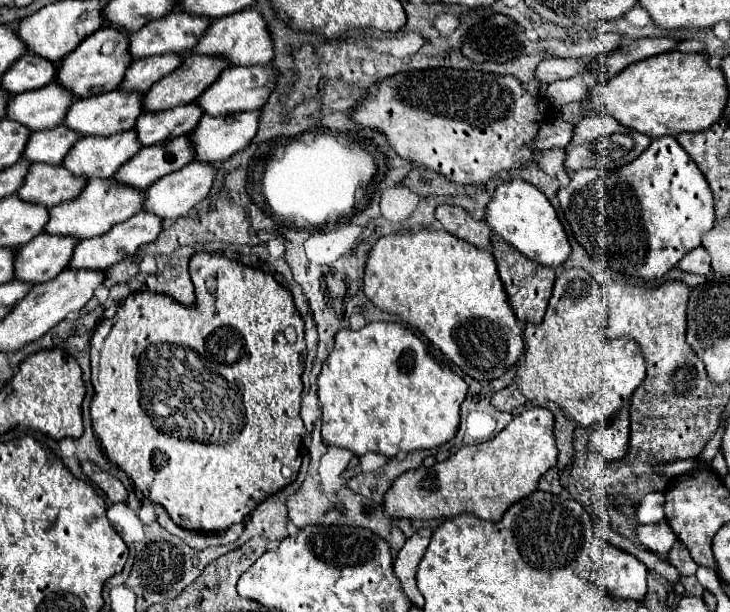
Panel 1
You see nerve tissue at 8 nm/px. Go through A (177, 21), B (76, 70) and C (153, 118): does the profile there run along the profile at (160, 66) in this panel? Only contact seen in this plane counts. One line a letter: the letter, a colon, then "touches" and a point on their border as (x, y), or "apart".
A: touches (158, 54)
B: touches (125, 73)
C: apart

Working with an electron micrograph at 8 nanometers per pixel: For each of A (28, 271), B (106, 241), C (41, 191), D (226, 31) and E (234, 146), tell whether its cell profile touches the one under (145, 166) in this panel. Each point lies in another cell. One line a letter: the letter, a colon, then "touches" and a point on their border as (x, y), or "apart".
A: apart
B: apart
C: apart
D: apart
E: touches (193, 146)

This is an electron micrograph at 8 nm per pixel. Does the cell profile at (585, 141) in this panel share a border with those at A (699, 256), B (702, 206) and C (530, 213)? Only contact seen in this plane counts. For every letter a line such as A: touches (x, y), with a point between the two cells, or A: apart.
A: apart
B: touches (617, 167)
C: apart

